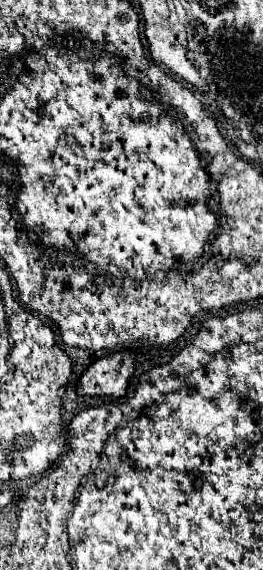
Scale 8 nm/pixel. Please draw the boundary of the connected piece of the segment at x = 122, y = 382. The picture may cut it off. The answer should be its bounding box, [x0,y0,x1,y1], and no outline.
[77,353,135,397]

